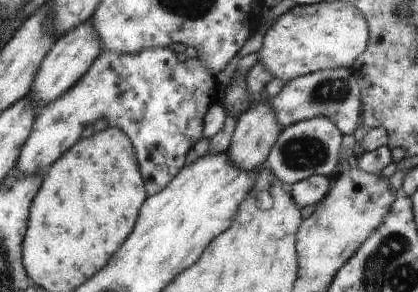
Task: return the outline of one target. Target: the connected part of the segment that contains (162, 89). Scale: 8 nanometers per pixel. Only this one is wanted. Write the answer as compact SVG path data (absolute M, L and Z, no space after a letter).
M172 46L151 47L139 54L121 54L112 50L103 52L85 78L39 112L38 121L28 144L24 146L17 168L28 175L48 173L52 166L77 144L77 140L83 138L87 125L97 124L104 118L111 126L122 128L136 146L147 193L160 193L179 176L181 168L185 166L187 152L195 142L201 140L203 116L215 96L215 78L206 64L199 57L180 61L177 53L178 48Z

